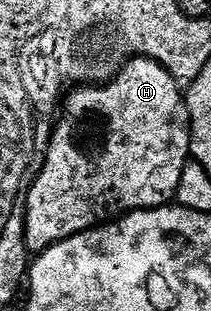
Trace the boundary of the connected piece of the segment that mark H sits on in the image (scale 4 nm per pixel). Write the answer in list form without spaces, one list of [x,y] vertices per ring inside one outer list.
[[[131,57],[122,70],[117,73],[114,80],[105,82],[93,87],[78,87],[73,90],[74,94],[70,98],[65,98],[61,106],[62,118],[58,121],[58,126],[54,129],[54,134],[49,134],[46,146],[46,162],[42,165],[40,175],[34,181],[34,186],[30,188],[30,193],[26,197],[26,248],[31,254],[43,253],[48,247],[60,243],[77,233],[83,233],[94,228],[99,222],[105,223],[128,213],[135,213],[137,209],[158,209],[161,205],[169,205],[177,198],[180,179],[184,167],[191,160],[190,152],[190,115],[186,106],[186,98],[178,81],[168,75],[168,71],[159,63],[147,57]]]

